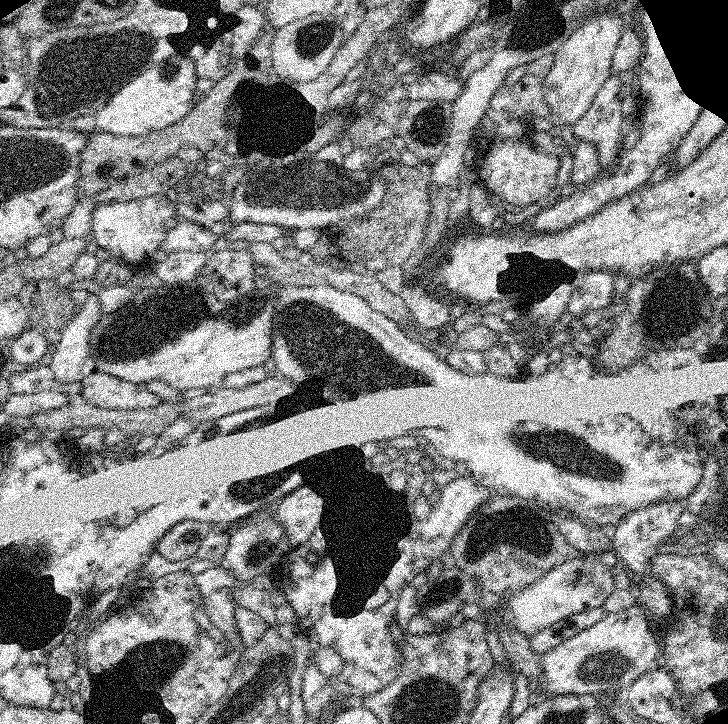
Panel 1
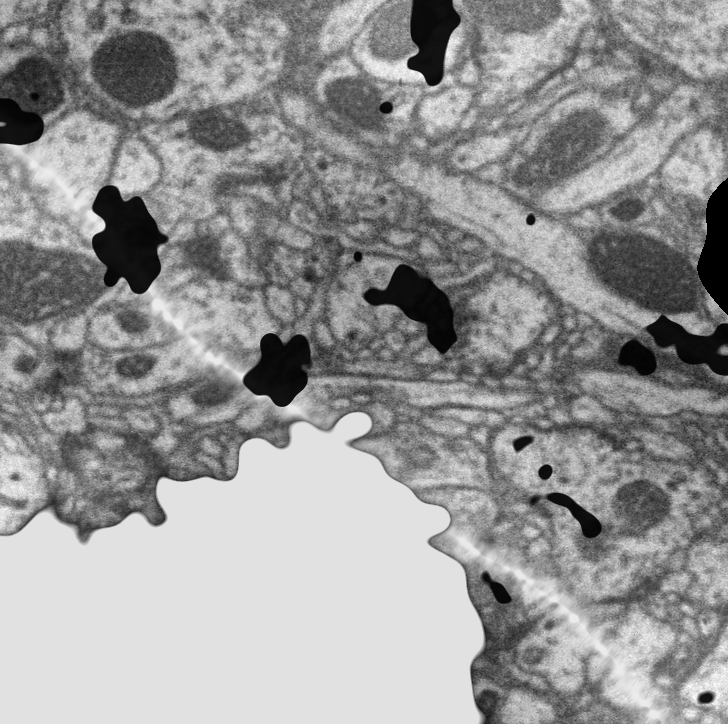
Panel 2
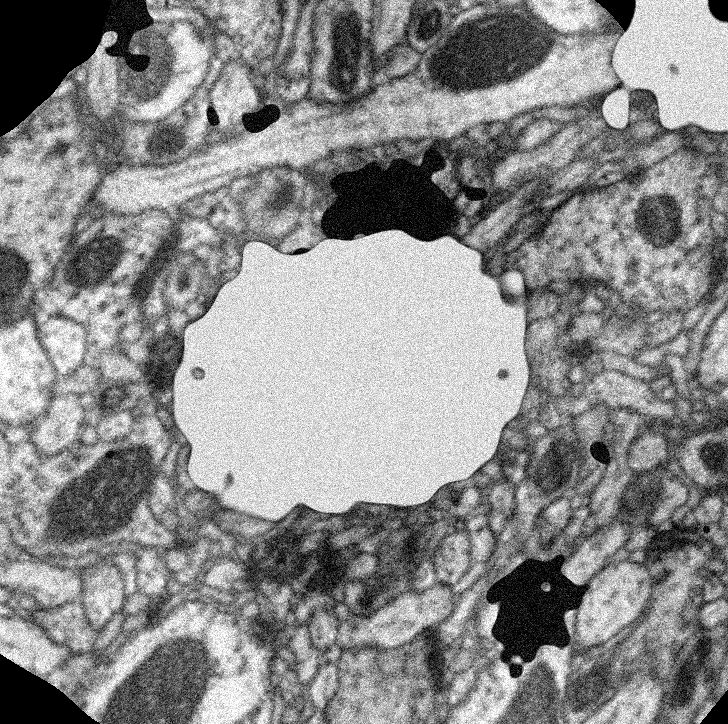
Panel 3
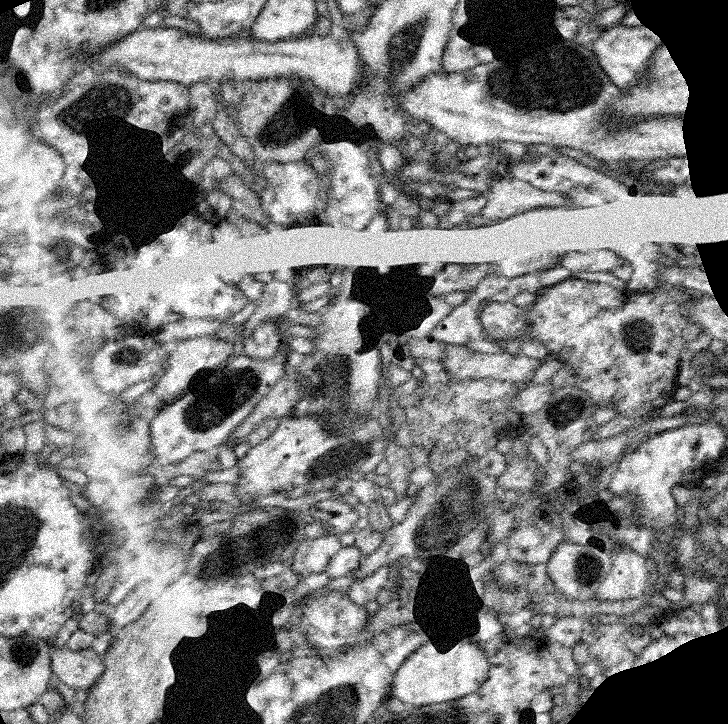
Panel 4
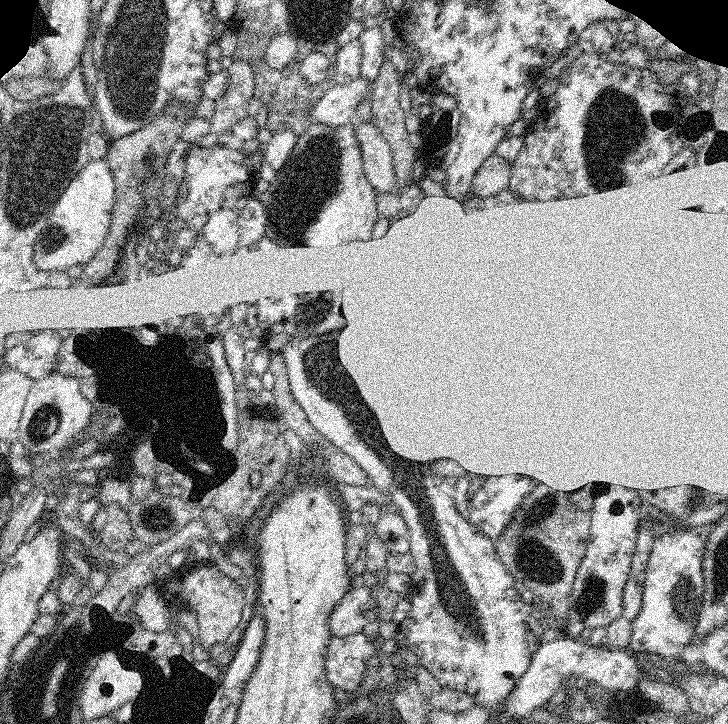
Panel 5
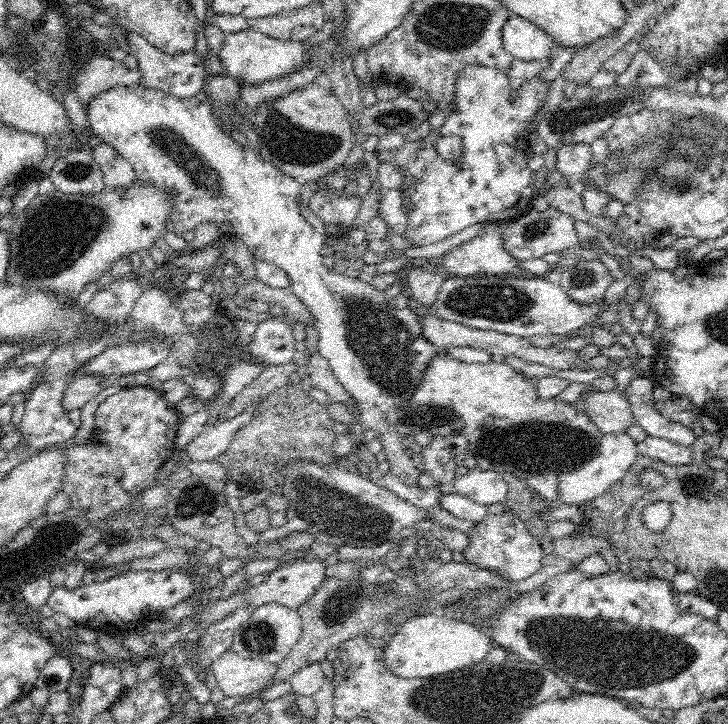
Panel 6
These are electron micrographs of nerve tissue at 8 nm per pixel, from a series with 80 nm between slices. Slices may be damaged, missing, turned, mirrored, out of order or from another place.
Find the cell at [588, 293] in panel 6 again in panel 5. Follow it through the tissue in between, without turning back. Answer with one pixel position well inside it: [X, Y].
[494, 175]

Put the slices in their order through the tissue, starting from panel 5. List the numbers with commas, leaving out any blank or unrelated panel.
5, 1, 6, 4, 3, 2

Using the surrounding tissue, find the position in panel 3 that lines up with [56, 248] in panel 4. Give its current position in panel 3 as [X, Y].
[109, 396]

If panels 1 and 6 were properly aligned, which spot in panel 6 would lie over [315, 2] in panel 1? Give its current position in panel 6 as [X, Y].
[236, 668]

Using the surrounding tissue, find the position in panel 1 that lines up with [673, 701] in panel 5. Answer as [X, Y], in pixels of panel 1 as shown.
[695, 640]

